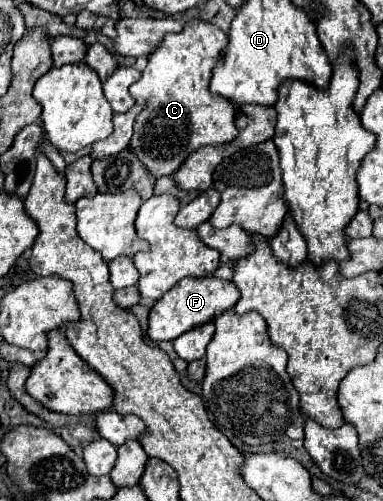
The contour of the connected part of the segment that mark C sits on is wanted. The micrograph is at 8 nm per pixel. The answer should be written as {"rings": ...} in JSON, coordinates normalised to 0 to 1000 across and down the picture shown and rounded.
{"rings":[[[493,38],[467,66],[436,66],[426,74],[426,82],[389,106],[384,114],[389,126],[373,138],[368,158],[337,174],[347,198],[363,210],[373,210],[373,222],[352,238],[352,265],[342,277],[342,293],[399,353],[446,349],[483,321],[483,313],[520,293],[593,285],[608,281],[608,273],[619,273],[608,210],[598,210],[598,198],[556,190],[546,182],[546,154],[577,98],[587,94],[587,82],[593,70],[572,54],[530,38]]]}

